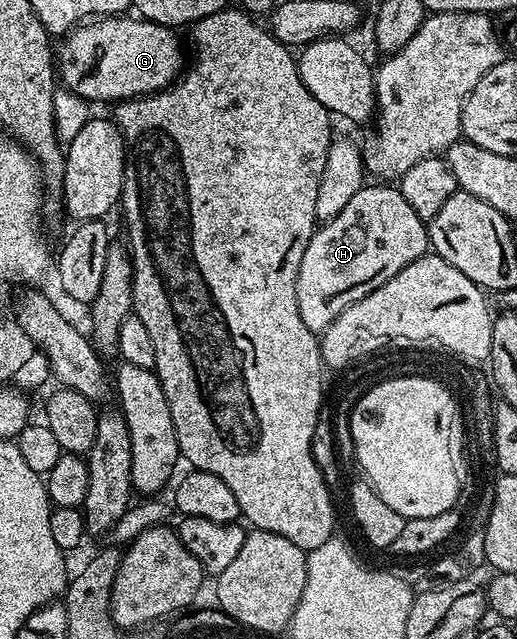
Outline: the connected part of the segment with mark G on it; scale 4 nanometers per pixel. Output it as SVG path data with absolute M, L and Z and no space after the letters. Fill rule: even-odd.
M103 16L80 24L57 46L57 74L62 85L88 103L118 104L166 90L184 69L183 50L170 26L138 16ZM95 66L95 74L87 74Z

